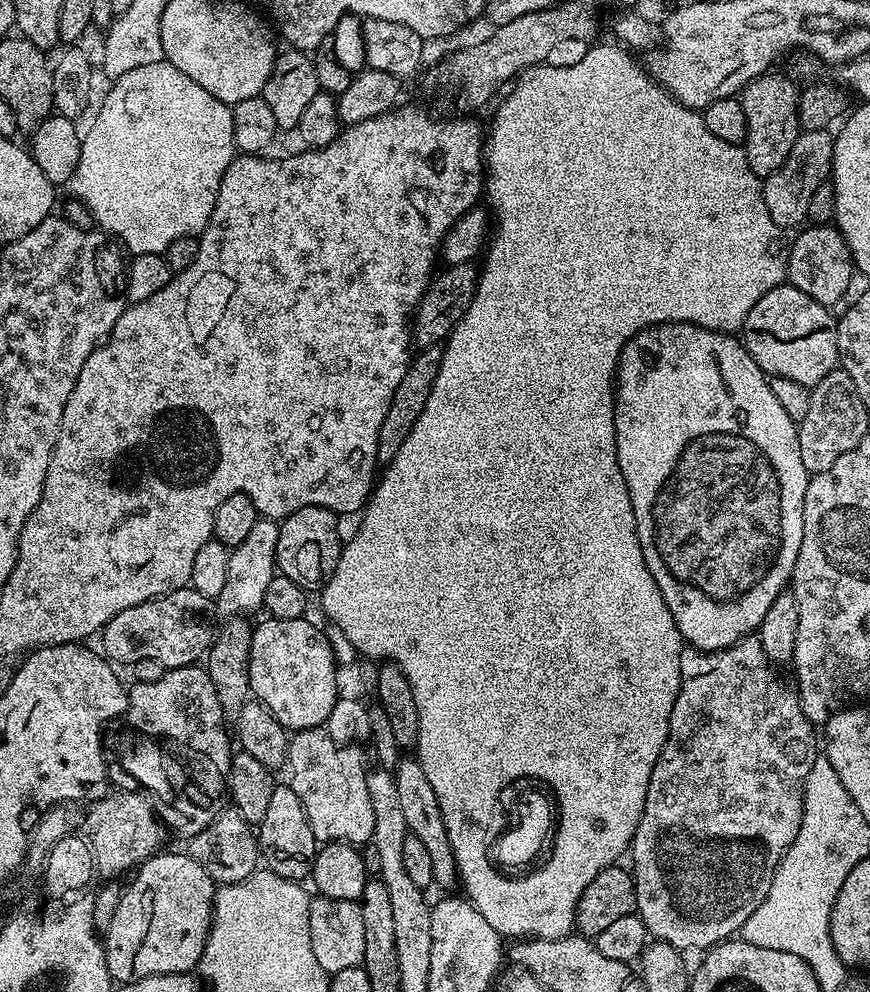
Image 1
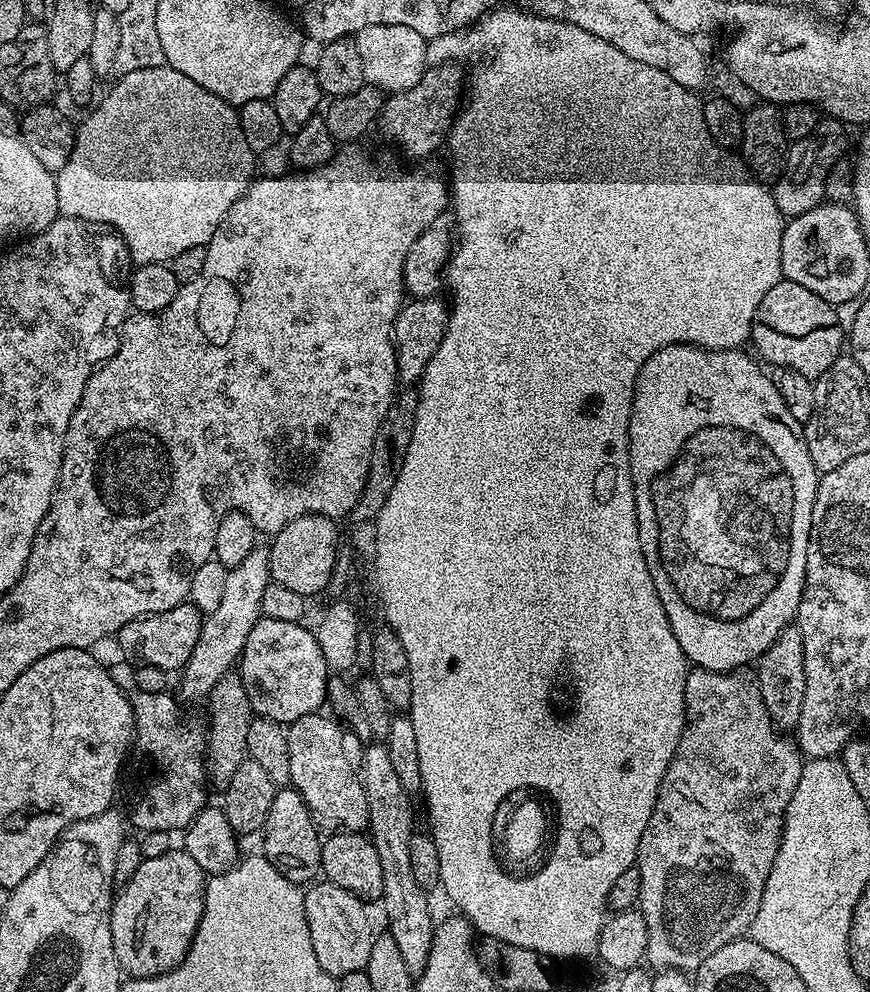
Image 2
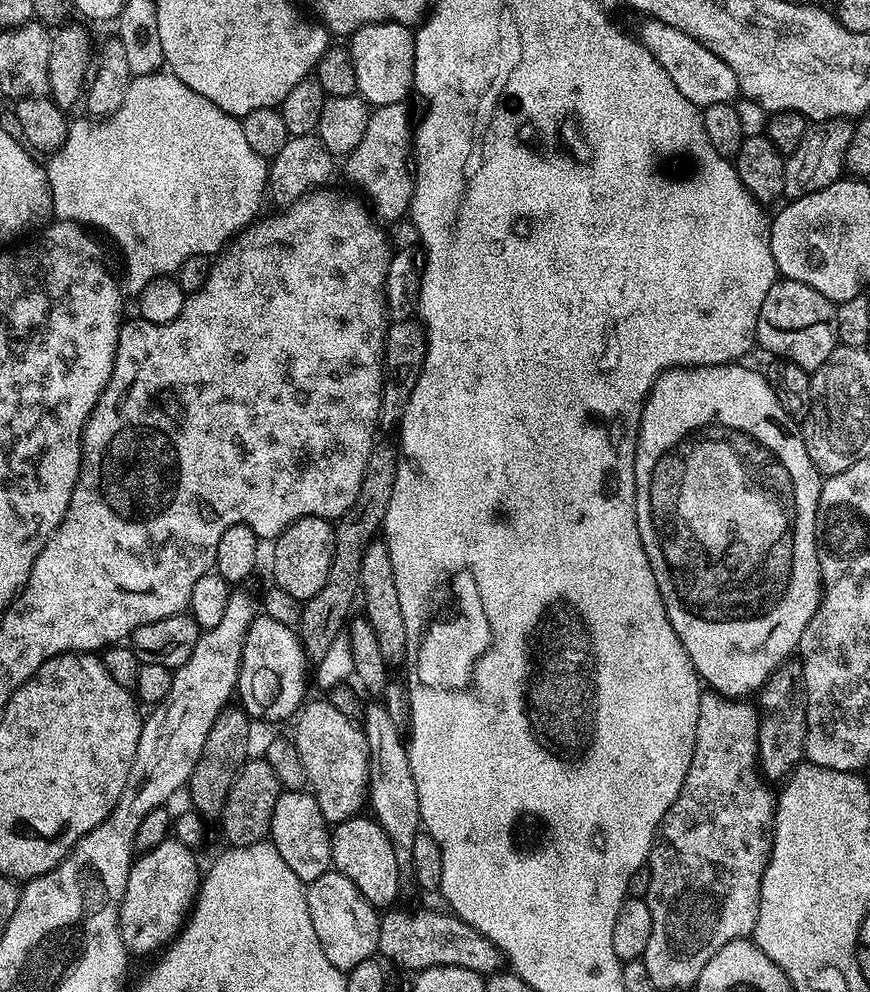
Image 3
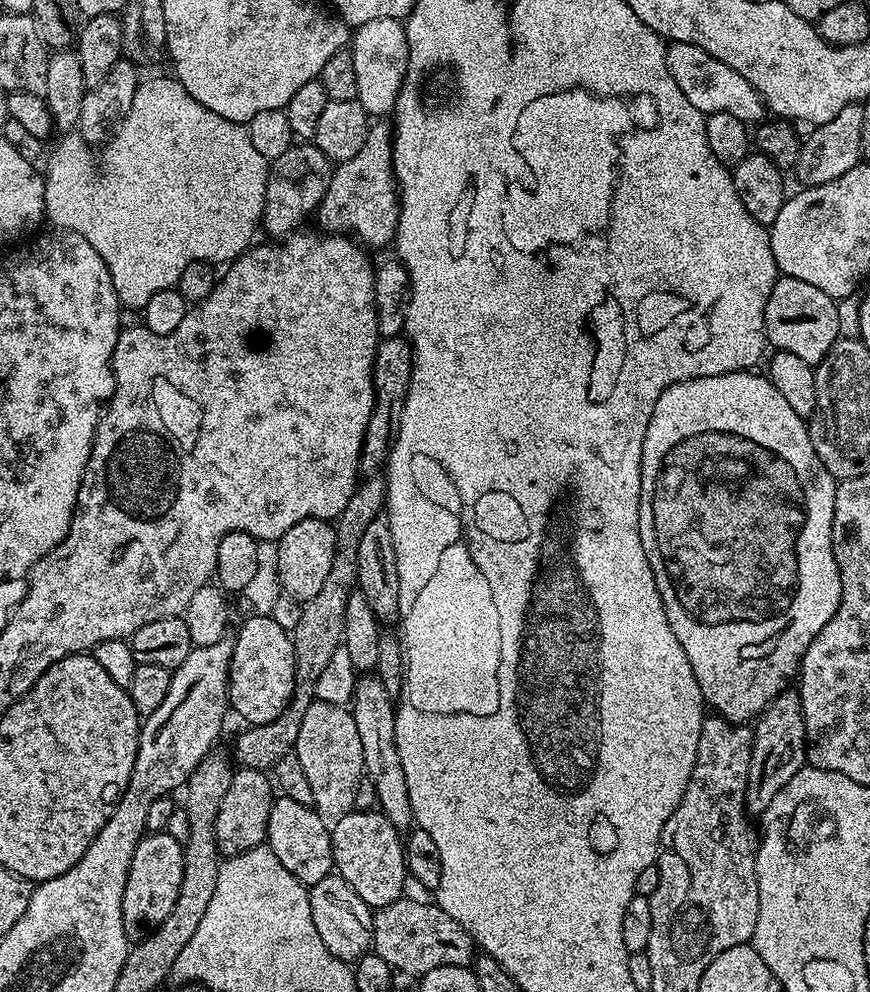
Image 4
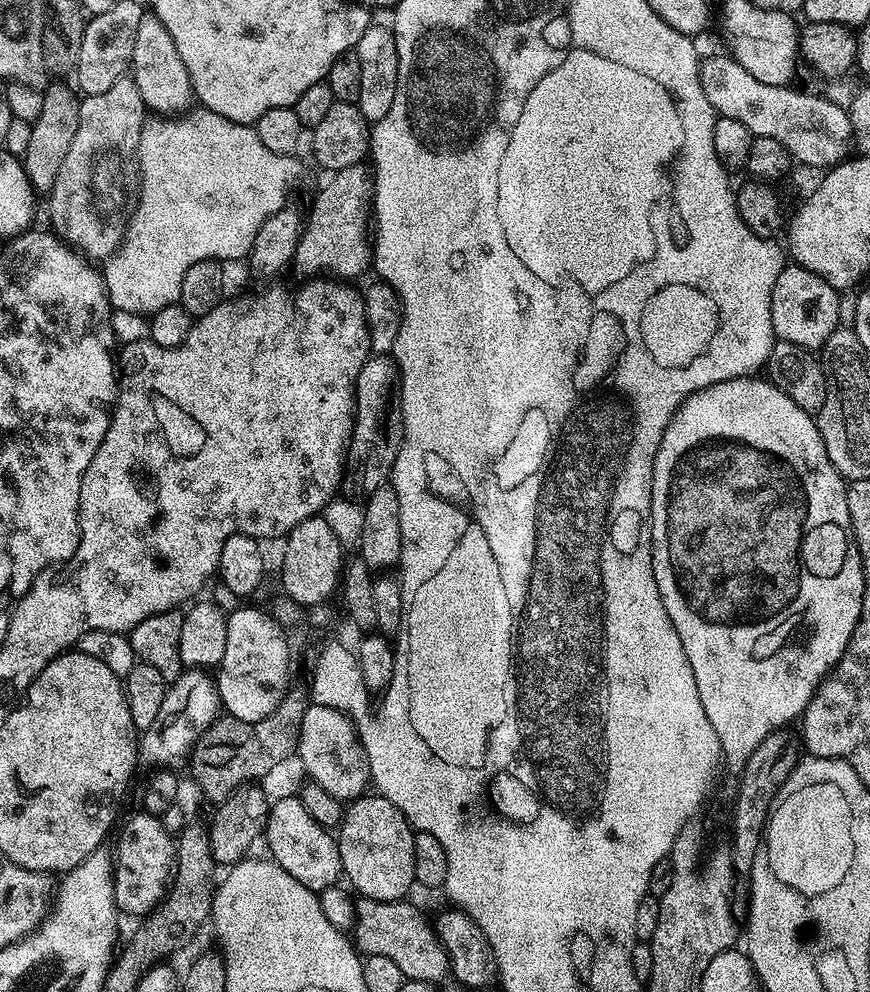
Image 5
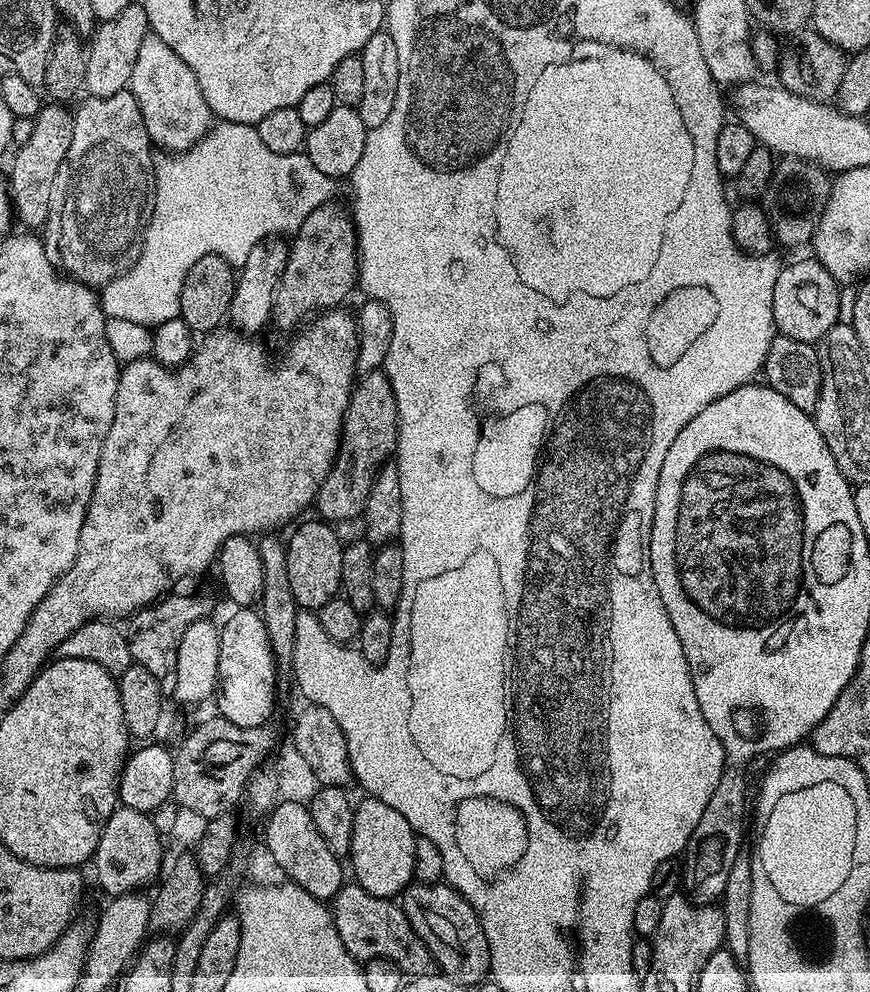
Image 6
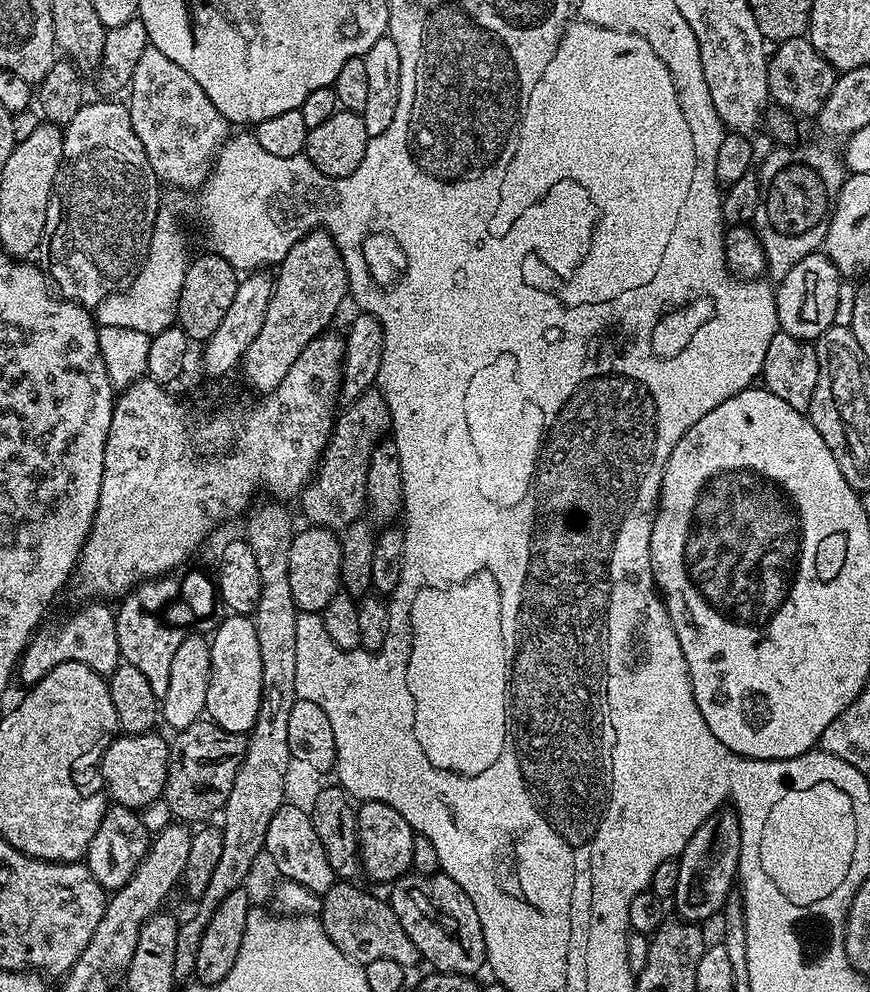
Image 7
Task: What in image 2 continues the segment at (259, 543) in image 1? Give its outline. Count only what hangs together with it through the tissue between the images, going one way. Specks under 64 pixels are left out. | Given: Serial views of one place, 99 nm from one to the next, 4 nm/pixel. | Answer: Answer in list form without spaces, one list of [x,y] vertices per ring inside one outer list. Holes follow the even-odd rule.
[[[264,546],[250,550],[249,556],[241,565],[228,569],[222,602],[218,610],[204,616],[204,625],[198,634],[198,646],[194,646],[194,654],[190,654],[182,669],[184,677],[180,680],[181,697],[189,696],[192,700],[198,699],[199,696],[200,699],[207,697],[212,687],[227,672],[237,667],[250,630],[254,630],[254,626],[262,619],[262,594],[271,580],[268,548]]]

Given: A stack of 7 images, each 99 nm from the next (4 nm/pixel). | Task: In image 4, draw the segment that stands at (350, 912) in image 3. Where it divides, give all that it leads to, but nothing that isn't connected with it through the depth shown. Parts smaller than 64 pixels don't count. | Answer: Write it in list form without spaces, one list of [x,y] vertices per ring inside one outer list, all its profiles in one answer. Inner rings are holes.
[[[329,874],[309,887],[311,918],[323,945],[347,964],[355,963],[372,945],[373,911],[339,874]]]

